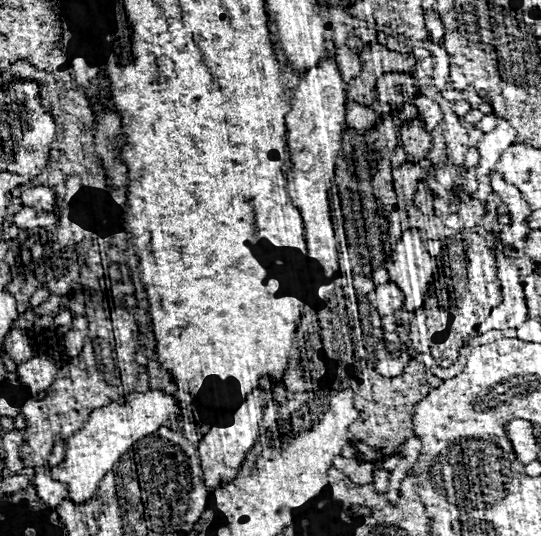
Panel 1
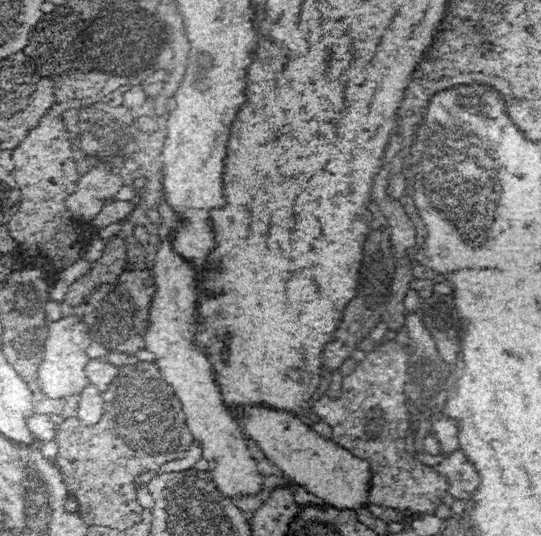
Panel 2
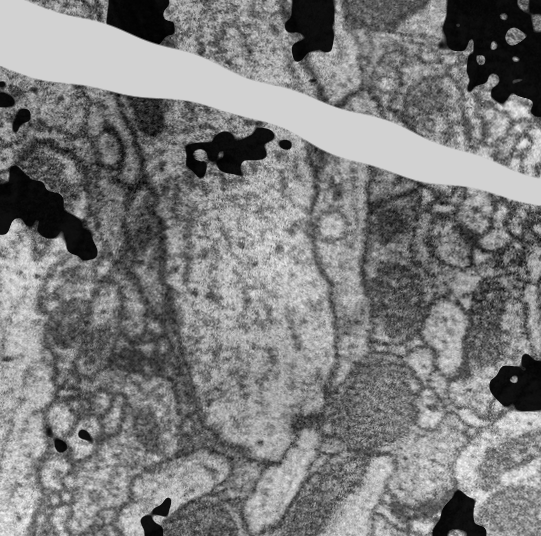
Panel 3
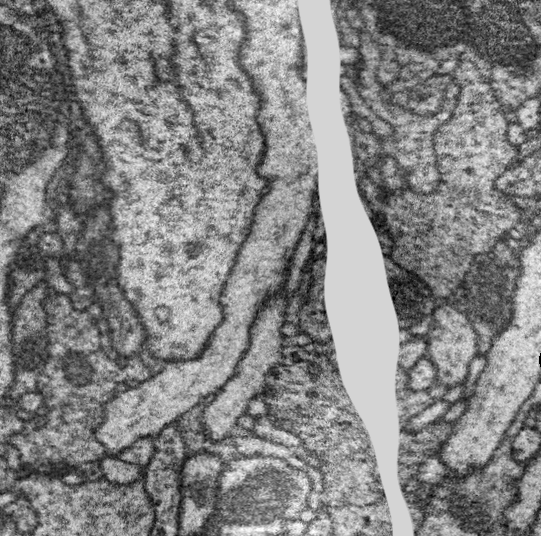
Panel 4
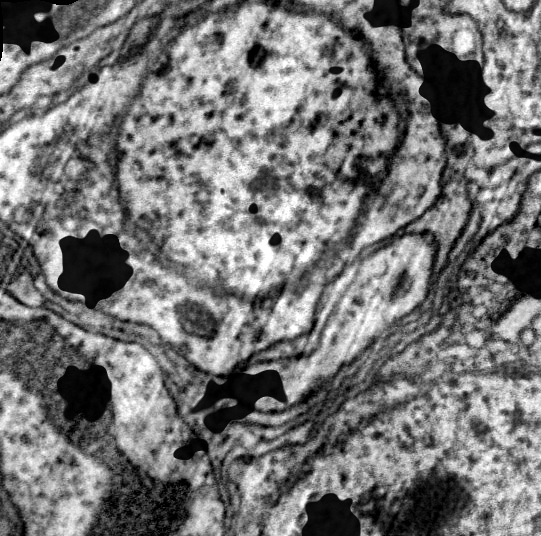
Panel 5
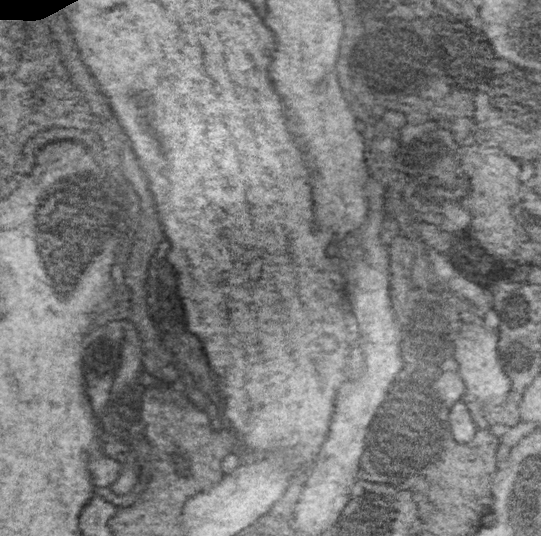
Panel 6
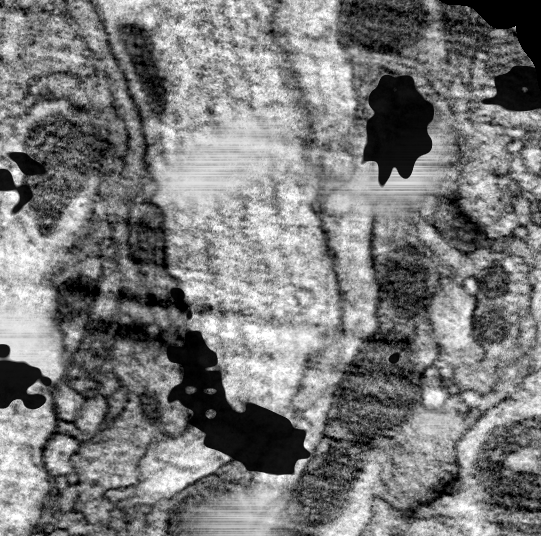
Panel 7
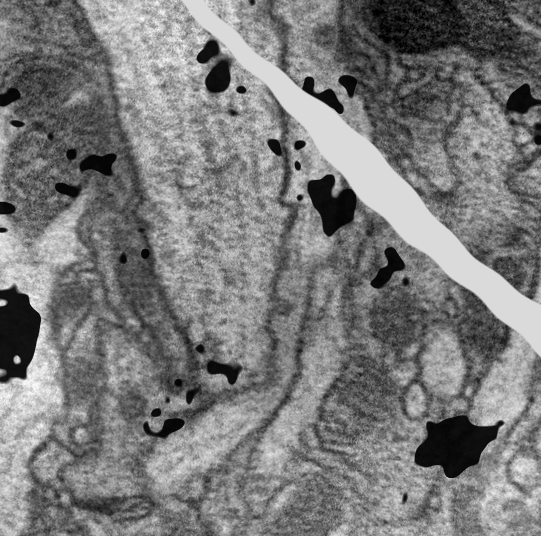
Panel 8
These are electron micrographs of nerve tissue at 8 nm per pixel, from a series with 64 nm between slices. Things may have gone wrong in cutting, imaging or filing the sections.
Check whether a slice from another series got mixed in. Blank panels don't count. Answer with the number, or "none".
5

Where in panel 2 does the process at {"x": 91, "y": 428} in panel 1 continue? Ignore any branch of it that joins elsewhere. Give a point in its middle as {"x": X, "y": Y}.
{"x": 332, "y": 474}

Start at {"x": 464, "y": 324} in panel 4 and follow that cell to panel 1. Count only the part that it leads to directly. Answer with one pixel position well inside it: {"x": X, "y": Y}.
{"x": 411, "y": 268}

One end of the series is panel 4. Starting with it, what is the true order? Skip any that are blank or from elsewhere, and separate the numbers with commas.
4, 8, 2, 6, 7, 3, 1

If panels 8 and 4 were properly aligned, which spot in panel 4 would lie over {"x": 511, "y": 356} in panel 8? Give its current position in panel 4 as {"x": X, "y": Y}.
{"x": 519, "y": 337}

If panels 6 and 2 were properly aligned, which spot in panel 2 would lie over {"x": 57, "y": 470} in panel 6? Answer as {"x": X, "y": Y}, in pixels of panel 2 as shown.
{"x": 495, "y": 424}

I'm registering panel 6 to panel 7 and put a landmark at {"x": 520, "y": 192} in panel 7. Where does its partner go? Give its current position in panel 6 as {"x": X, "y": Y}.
{"x": 533, "y": 220}

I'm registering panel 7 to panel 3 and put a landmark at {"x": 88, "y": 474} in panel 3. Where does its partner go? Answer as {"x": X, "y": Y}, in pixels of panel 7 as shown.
{"x": 93, "y": 454}

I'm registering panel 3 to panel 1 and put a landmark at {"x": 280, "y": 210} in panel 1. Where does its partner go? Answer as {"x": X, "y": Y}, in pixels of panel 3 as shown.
{"x": 311, "y": 276}

